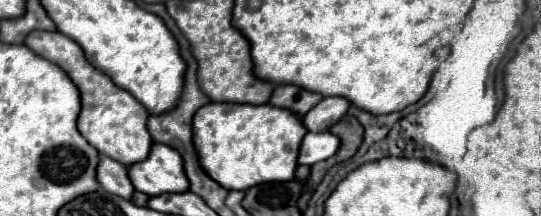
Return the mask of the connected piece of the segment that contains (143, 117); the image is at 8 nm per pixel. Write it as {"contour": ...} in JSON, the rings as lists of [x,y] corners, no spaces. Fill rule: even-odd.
{"contour":[[[32,31],[26,37],[26,45],[40,57],[56,63],[60,69],[64,69],[74,85],[82,93],[82,113],[78,117],[78,131],[102,153],[102,155],[116,155],[112,157],[118,163],[124,165],[134,165],[144,161],[150,155],[150,149],[154,145],[146,121],[150,113],[144,109],[142,103],[138,103],[128,91],[120,89],[110,81],[110,77],[102,75],[98,69],[94,69],[88,59],[84,57],[84,51],[66,35],[54,31]]]}

